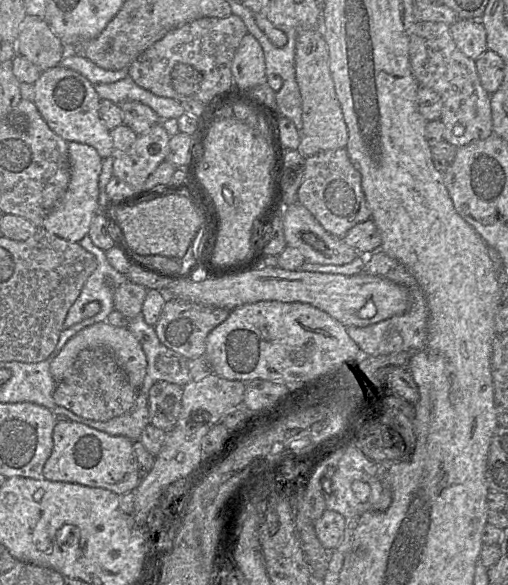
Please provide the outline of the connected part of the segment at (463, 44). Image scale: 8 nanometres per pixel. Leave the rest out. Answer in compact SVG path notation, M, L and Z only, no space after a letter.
M458 19L450 25L450 34L457 48L474 61L486 52L486 31L482 23L475 20Z

